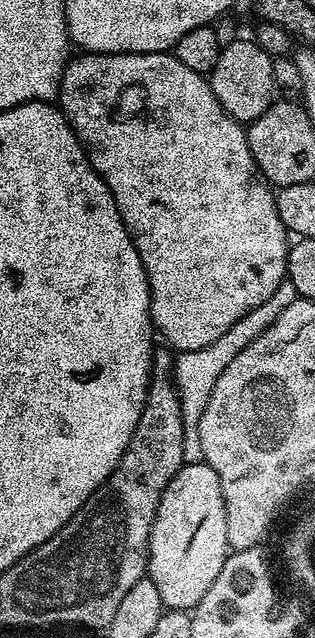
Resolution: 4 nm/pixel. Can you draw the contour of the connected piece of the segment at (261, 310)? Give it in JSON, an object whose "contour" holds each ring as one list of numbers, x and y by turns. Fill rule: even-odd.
{"contour":[[284,279,278,286,278,290,274,290,274,294,270,294,270,298,266,298,266,302,262,302,262,306,258,306,242,318,238,318,238,322,234,322,234,326,230,326,230,330,226,330,226,334,222,334,222,338,214,338,214,342,210,342,210,346,202,346,202,350,186,350,175,353,172,361,172,383,176,386,182,410,185,464,199,464,204,459,202,442,198,438,198,422,202,410,206,410,206,402,210,402,210,394,214,394,214,382,218,382,222,370,226,370,226,366,230,366,230,362,234,362,234,358,238,354,242,354,242,350,246,350,246,346,250,346,250,342,254,342,254,338,261,336,276,321,278,314,282,314,282,310,286,310,286,306,290,306,296,299,298,297,294,286,289,280]]}

